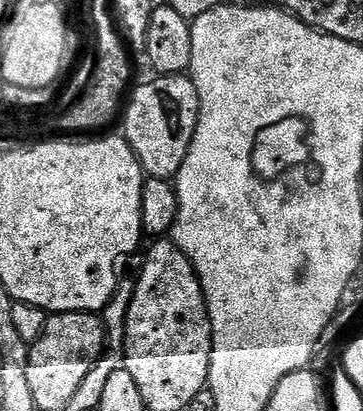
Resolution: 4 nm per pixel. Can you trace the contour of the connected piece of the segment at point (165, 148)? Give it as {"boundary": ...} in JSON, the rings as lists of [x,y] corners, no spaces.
{"boundary":[[[159,75],[154,79],[156,81],[147,81],[144,85],[136,84],[130,90],[121,117],[121,133],[147,177],[171,181],[179,176],[181,163],[185,163],[185,155],[189,155],[197,131],[199,96],[190,76]]]}

